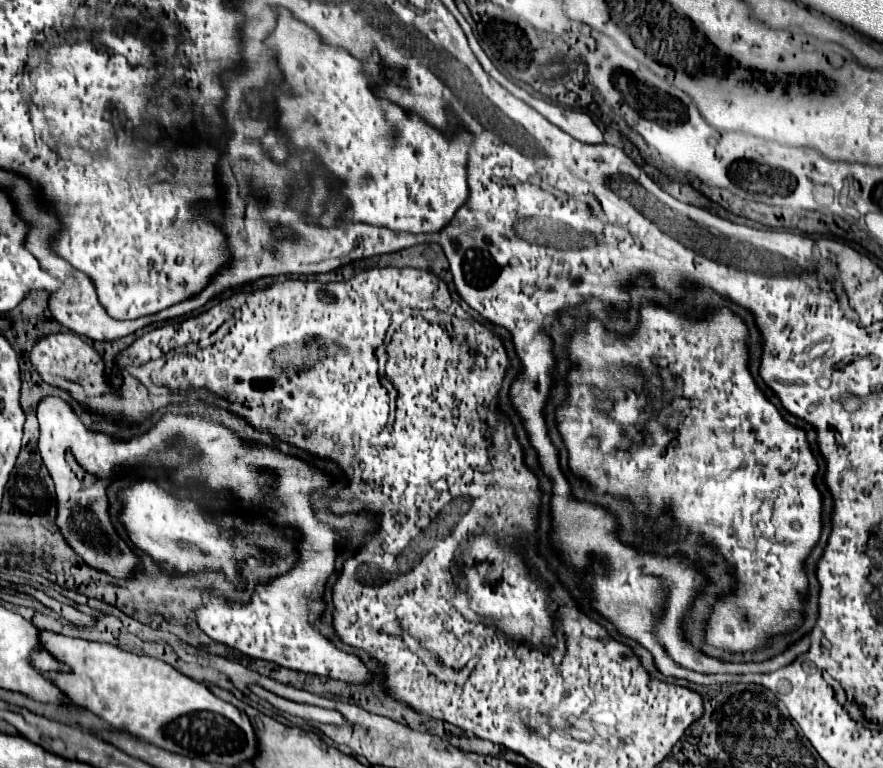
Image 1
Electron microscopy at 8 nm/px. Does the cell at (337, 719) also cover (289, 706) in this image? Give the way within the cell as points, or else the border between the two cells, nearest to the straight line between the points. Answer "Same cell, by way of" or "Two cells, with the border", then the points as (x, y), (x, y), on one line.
Same cell, by way of (313, 712)

